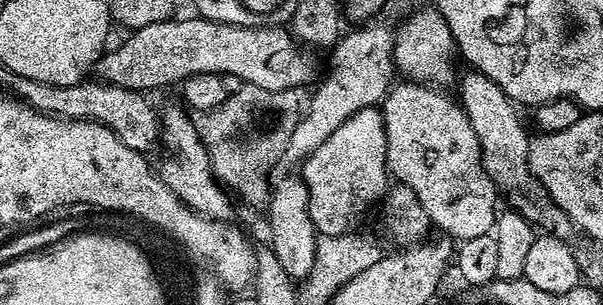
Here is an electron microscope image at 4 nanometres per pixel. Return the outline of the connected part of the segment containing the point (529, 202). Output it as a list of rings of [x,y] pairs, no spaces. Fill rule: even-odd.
[[[474,70],[460,75],[457,80],[457,99],[463,105],[463,112],[473,126],[473,134],[477,134],[477,142],[483,151],[483,169],[485,174],[495,183],[496,189],[507,199],[506,207],[512,212],[519,212],[536,229],[556,236],[568,242],[574,241],[577,229],[570,218],[555,205],[553,198],[541,186],[541,182],[531,173],[527,155],[531,149],[529,132],[523,129],[523,120],[518,116],[517,105],[485,74]]]

